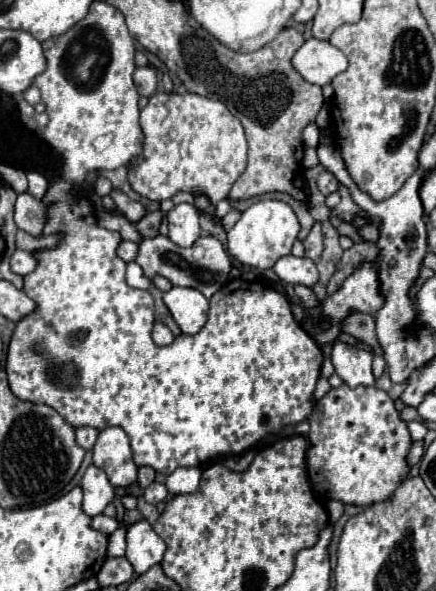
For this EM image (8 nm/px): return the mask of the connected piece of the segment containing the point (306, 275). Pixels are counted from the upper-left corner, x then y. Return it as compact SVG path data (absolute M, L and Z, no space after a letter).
M284 256L274 264L274 272L280 280L286 284L304 284L314 286L318 282L318 268L310 258L296 258L296 256Z

